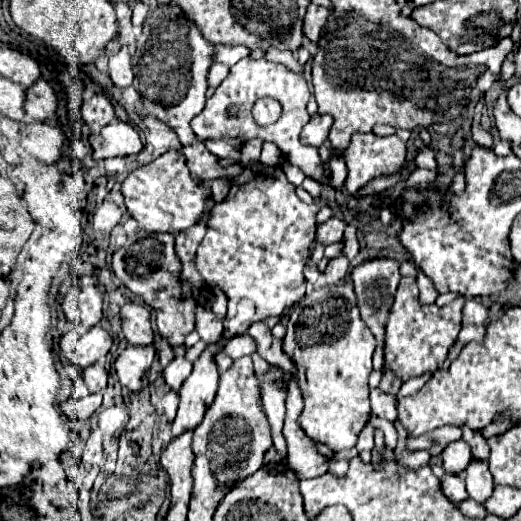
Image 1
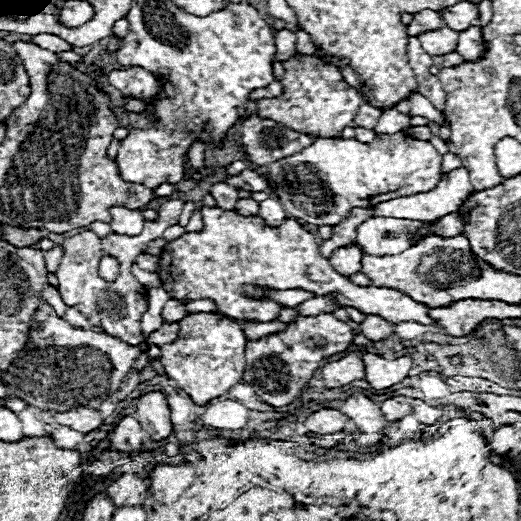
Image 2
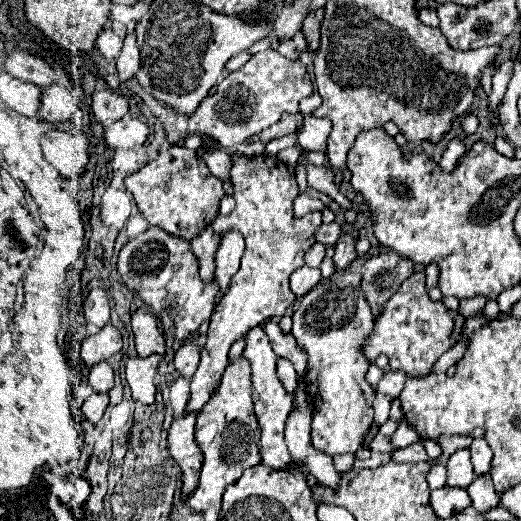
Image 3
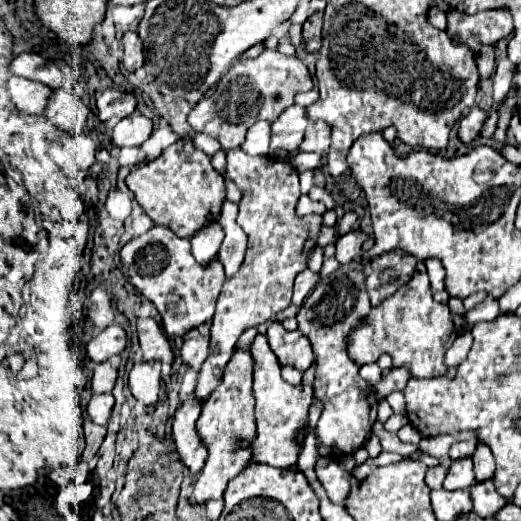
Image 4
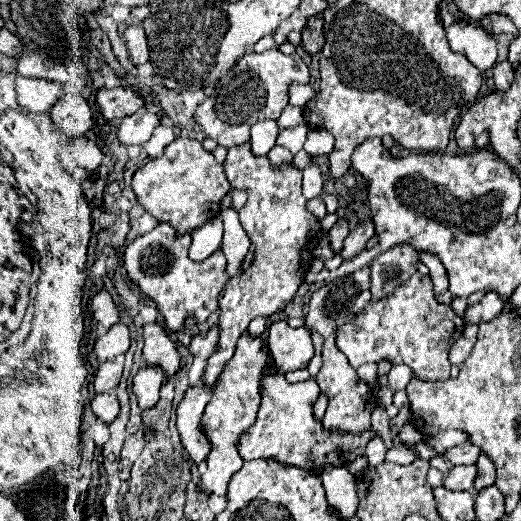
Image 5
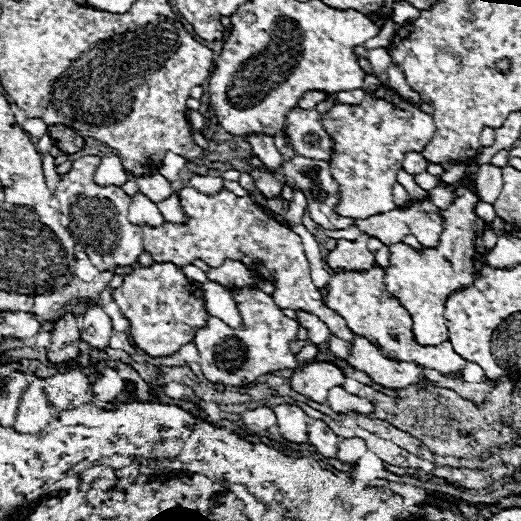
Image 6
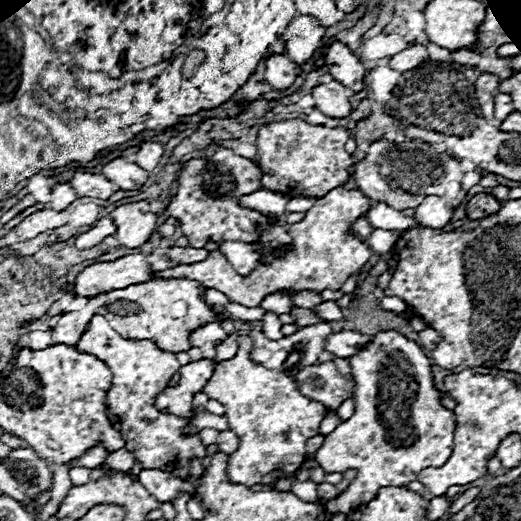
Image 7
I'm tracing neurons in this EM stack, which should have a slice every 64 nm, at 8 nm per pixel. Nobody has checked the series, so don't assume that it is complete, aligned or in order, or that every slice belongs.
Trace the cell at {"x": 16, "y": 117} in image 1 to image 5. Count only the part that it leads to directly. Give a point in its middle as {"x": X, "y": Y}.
{"x": 36, "y": 96}

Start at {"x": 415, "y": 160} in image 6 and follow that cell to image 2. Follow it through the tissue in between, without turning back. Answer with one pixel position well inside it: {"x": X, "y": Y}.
{"x": 367, "y": 116}

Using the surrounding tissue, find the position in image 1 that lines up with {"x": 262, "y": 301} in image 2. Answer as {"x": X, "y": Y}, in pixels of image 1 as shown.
{"x": 220, "y": 257}

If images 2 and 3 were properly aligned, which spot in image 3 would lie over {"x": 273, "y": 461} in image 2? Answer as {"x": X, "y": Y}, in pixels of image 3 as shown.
{"x": 60, "y": 250}

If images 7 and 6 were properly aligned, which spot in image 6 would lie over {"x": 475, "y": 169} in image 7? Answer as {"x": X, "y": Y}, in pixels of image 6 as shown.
{"x": 46, "y": 169}

